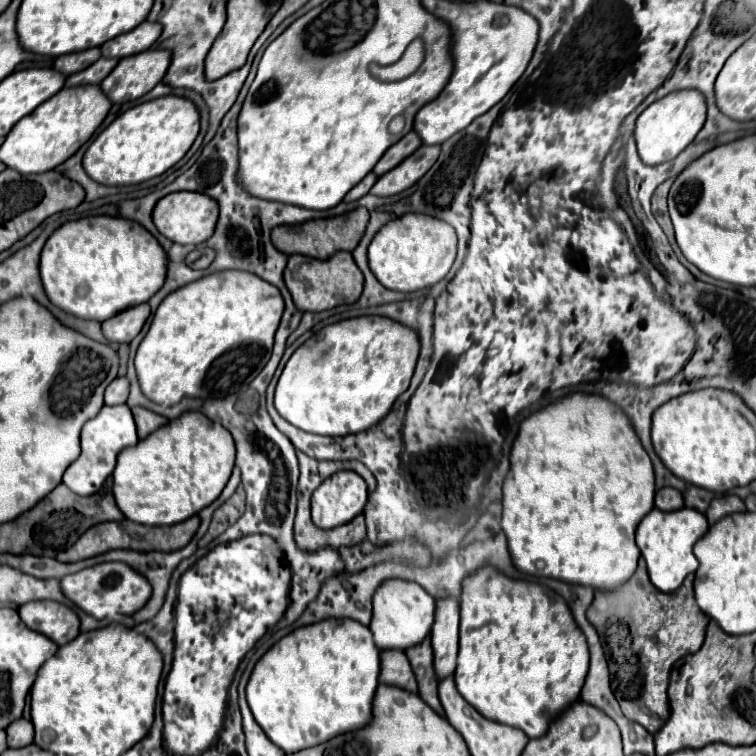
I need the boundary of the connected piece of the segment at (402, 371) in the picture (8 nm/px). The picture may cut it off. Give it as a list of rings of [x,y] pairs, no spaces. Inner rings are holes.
[[[360,316],[324,326],[320,332],[308,338],[286,362],[286,368],[276,384],[274,406],[282,418],[310,434],[346,436],[362,432],[380,422],[392,408],[394,400],[408,388],[418,356],[420,338],[416,332],[384,316]]]

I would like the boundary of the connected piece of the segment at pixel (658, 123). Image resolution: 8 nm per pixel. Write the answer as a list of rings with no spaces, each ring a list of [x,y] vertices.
[[[676,90],[666,94],[664,98],[652,102],[636,120],[634,140],[638,146],[638,154],[644,164],[662,164],[674,160],[700,132],[706,120],[706,104],[704,94],[696,90]]]

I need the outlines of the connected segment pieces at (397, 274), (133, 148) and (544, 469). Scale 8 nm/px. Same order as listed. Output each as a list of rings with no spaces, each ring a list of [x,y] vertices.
[[[410,212],[400,218],[390,220],[380,228],[368,246],[368,262],[374,276],[390,290],[414,292],[430,288],[440,282],[452,268],[456,258],[456,232],[434,216],[424,216],[420,212]]]
[[[162,96],[132,106],[106,126],[84,154],[86,174],[106,186],[138,184],[172,168],[194,144],[200,132],[200,112],[192,100]]]
[[[572,392],[548,406],[540,408],[538,412],[530,414],[526,420],[520,422],[520,430],[518,430],[518,436],[516,436],[516,440],[512,444],[512,452],[510,452],[510,472],[504,480],[502,530],[508,538],[508,548],[510,548],[516,568],[522,570],[524,574],[560,578],[560,580],[574,582],[574,584],[586,584],[594,590],[614,590],[614,588],[622,586],[634,574],[636,562],[640,558],[640,550],[634,542],[634,532],[636,532],[636,526],[640,524],[640,520],[654,508],[654,488],[656,488],[654,486],[654,468],[652,468],[650,456],[644,452],[644,446],[640,444],[640,438],[636,436],[636,430],[632,428],[632,422],[628,420],[628,416],[624,416],[624,412],[620,412],[620,408],[616,408],[608,398],[596,396],[596,394]]]

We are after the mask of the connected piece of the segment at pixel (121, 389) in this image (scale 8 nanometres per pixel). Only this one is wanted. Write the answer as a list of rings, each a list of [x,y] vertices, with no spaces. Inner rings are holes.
[[[116,378],[116,380],[106,388],[104,402],[106,402],[108,406],[124,404],[124,402],[128,400],[128,392],[130,392],[130,382],[128,382],[128,378]]]

